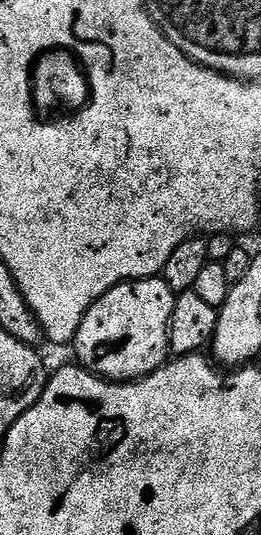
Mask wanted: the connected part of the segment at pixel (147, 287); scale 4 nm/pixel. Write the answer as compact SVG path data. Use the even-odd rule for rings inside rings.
M162 277L131 279L129 283L119 283L114 289L110 289L110 293L94 301L86 317L82 317L74 340L75 362L86 370L93 371L101 379L114 383L131 383L152 375L170 359L168 330L170 329L170 313L174 313L176 297L177 292L172 291Z

